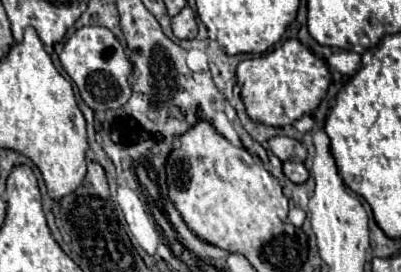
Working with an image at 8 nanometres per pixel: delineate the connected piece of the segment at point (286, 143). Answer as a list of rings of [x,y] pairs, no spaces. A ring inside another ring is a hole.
[[[273,136],[267,140],[269,144],[269,150],[281,160],[293,160],[293,162],[303,162],[305,156],[307,156],[307,148],[295,140],[295,138],[289,138],[289,136]]]

